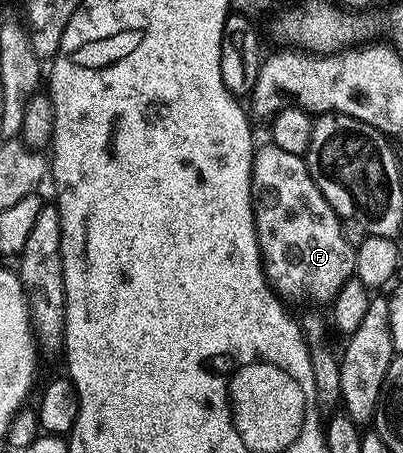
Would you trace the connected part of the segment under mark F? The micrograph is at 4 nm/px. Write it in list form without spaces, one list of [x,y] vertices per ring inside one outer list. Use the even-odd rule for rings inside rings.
[[[271,143],[257,148],[252,154],[252,210],[256,220],[256,234],[260,244],[260,257],[264,261],[264,273],[273,288],[281,295],[309,293],[317,303],[331,302],[345,282],[353,278],[348,270],[348,253],[354,248],[344,234],[341,218],[330,207],[322,191],[314,183],[303,156],[282,151]]]

